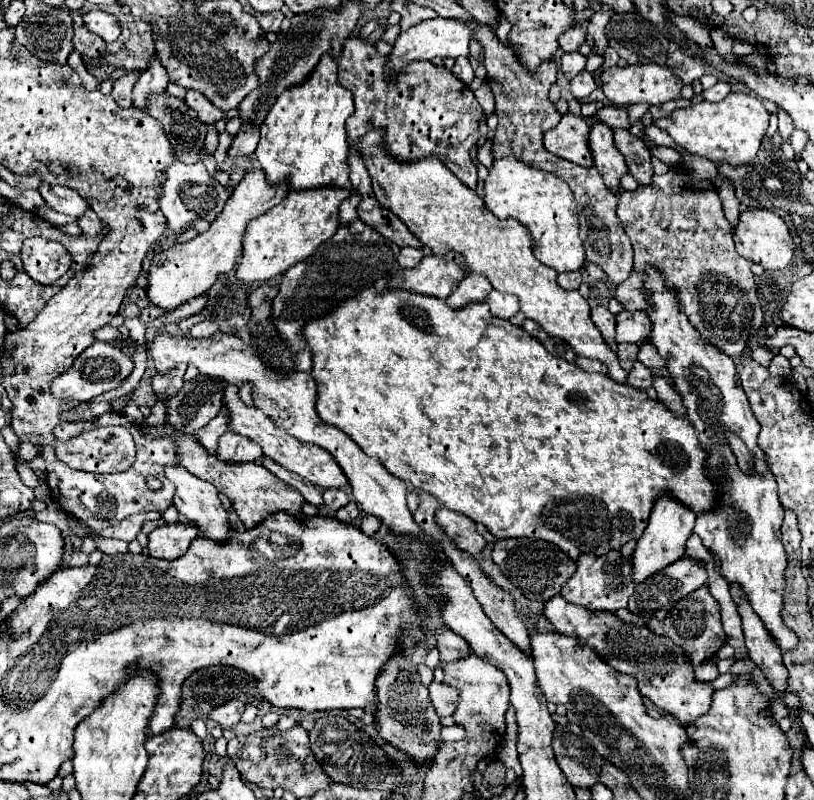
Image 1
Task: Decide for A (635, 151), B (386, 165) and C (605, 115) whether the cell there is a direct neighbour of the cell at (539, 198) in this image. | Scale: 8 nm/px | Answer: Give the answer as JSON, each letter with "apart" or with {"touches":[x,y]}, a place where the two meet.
{"A":"apart","B":{"touches":[525,228]},"C":"apart"}

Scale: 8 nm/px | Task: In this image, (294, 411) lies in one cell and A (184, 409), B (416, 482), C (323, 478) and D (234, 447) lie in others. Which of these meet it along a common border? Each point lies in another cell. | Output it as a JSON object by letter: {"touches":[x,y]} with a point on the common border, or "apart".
{"A":{"touches":[215,377]},"B":{"touches":[351,438]},"C":{"touches":[305,442]},"D":"apart"}

